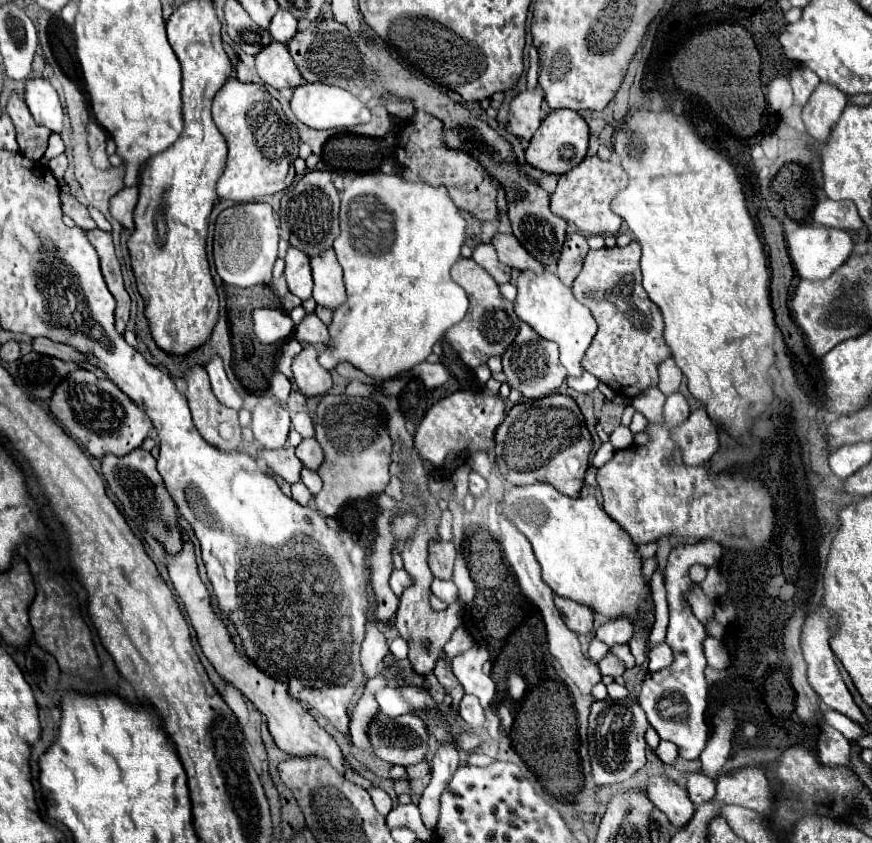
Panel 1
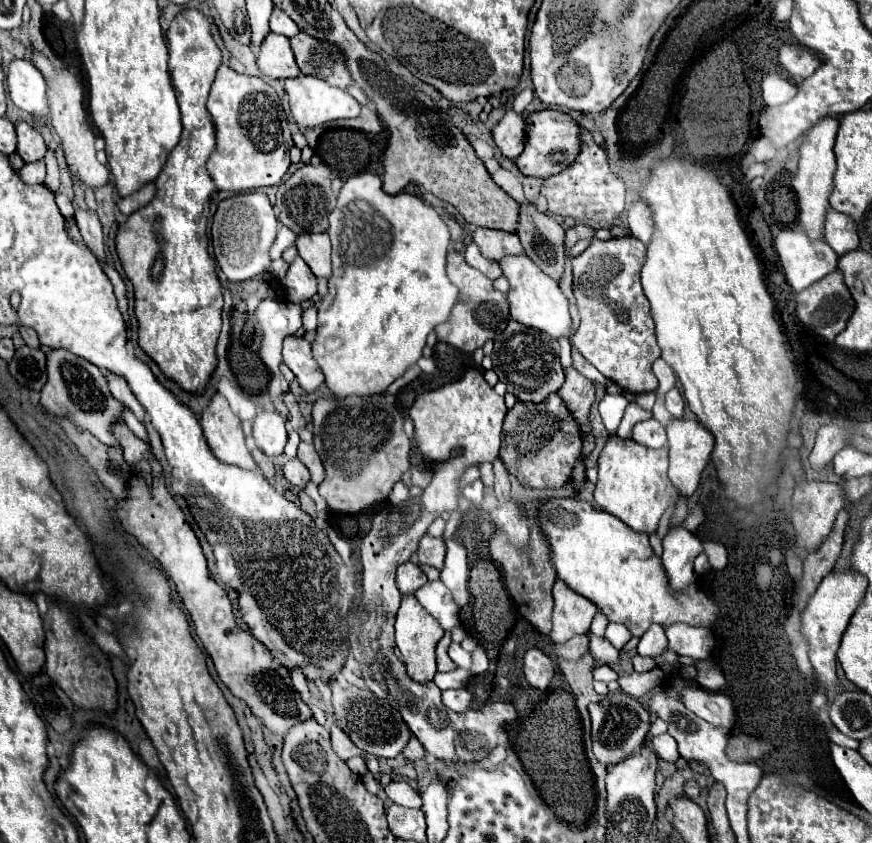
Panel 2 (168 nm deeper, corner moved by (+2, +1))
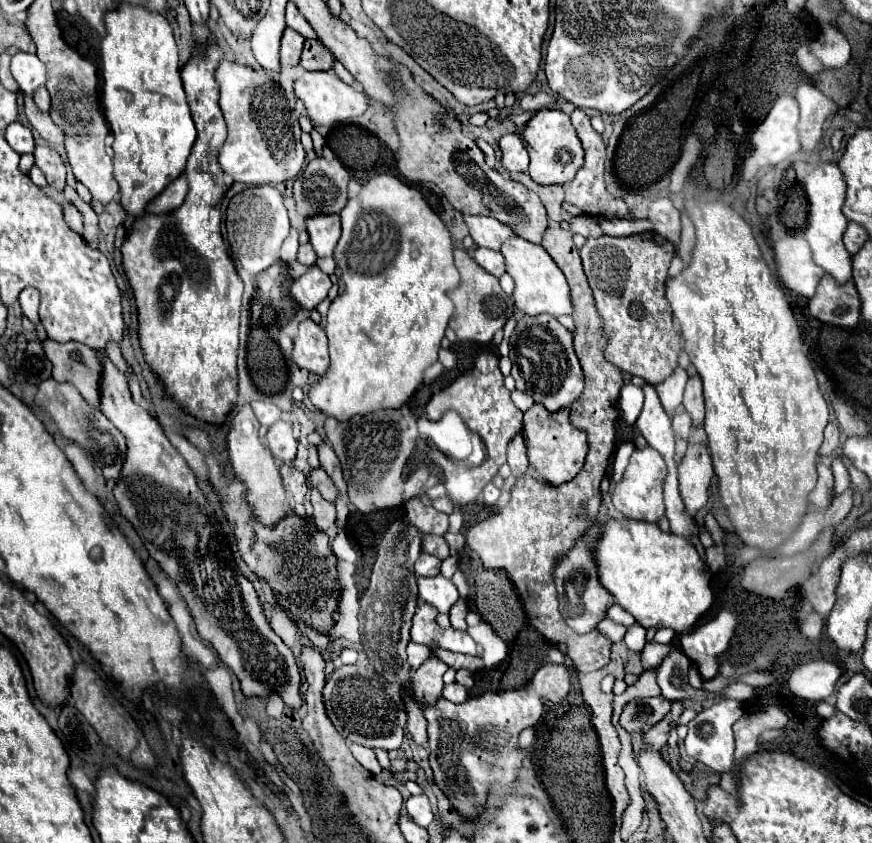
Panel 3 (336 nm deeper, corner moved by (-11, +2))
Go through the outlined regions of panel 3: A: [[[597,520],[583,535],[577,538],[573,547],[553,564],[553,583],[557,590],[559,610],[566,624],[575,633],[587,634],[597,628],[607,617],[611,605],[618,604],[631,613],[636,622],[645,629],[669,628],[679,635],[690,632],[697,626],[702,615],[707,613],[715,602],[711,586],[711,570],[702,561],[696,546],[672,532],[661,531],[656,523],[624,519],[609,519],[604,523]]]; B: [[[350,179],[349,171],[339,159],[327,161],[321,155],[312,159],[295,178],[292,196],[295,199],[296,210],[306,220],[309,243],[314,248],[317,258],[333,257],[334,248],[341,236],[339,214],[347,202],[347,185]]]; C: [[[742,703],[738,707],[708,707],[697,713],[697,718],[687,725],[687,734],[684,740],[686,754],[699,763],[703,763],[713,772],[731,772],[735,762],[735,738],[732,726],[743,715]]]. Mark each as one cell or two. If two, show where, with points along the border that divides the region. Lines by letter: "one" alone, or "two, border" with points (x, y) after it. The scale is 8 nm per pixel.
A: two, border (602, 529), (594, 545), (594, 558), (597, 564), (600, 583), (611, 594), (615, 603)
B: two, border (338, 214), (336, 212), (318, 213), (304, 217)
C: one

